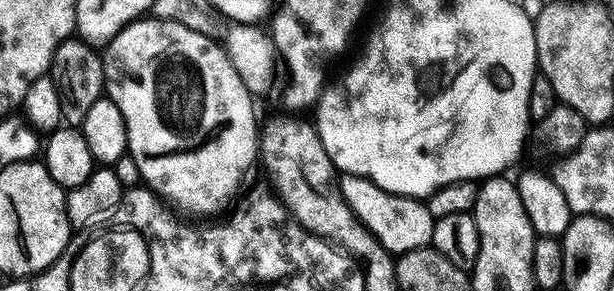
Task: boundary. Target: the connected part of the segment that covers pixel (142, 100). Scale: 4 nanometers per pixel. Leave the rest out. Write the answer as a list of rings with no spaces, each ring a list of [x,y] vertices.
[[[151,17],[132,21],[125,26],[112,41],[106,42],[101,53],[105,95],[113,103],[117,103],[117,108],[121,110],[121,119],[125,119],[127,153],[137,163],[137,171],[141,171],[142,184],[172,206],[180,210],[188,209],[191,213],[215,213],[223,208],[226,210],[232,204],[231,196],[238,191],[239,184],[246,179],[247,172],[251,169],[251,164],[254,161],[256,164],[261,153],[261,125],[260,122],[255,122],[255,105],[251,102],[254,101],[253,94],[247,90],[245,83],[241,83],[241,75],[237,75],[237,67],[233,67],[233,63],[227,58],[226,48],[220,42],[218,45],[215,40],[214,36],[206,37],[197,31],[189,31],[189,27],[181,27],[181,23]]]

